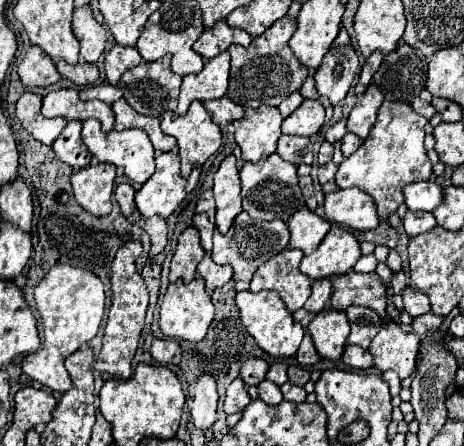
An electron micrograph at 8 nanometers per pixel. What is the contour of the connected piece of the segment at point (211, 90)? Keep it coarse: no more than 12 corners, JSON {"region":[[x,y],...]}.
{"region":[[229,53],[207,59],[197,75],[183,77],[179,115],[191,101],[227,93]]}

